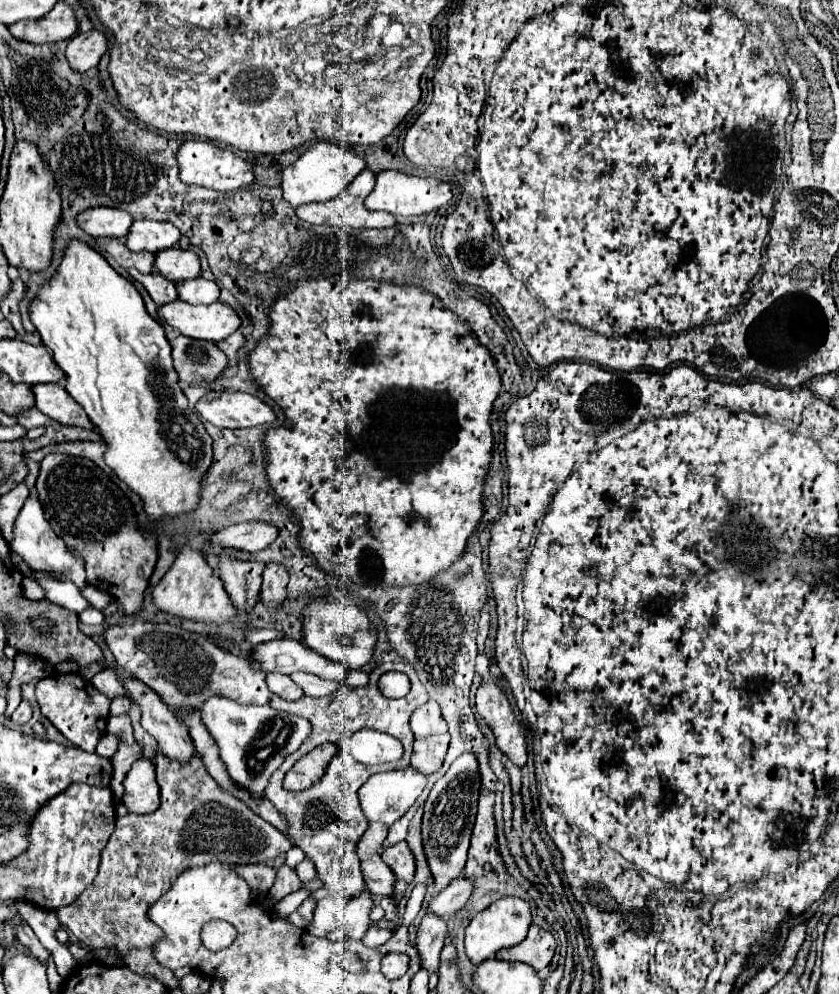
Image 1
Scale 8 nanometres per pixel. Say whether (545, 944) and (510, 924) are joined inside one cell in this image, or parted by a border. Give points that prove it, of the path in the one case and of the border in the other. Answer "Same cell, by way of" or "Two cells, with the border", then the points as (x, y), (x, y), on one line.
Two cells, with the border (496, 958), (496, 954), (500, 950), (515, 947), (515, 945), (522, 943), (525, 937), (527, 937), (529, 927), (532, 924)

